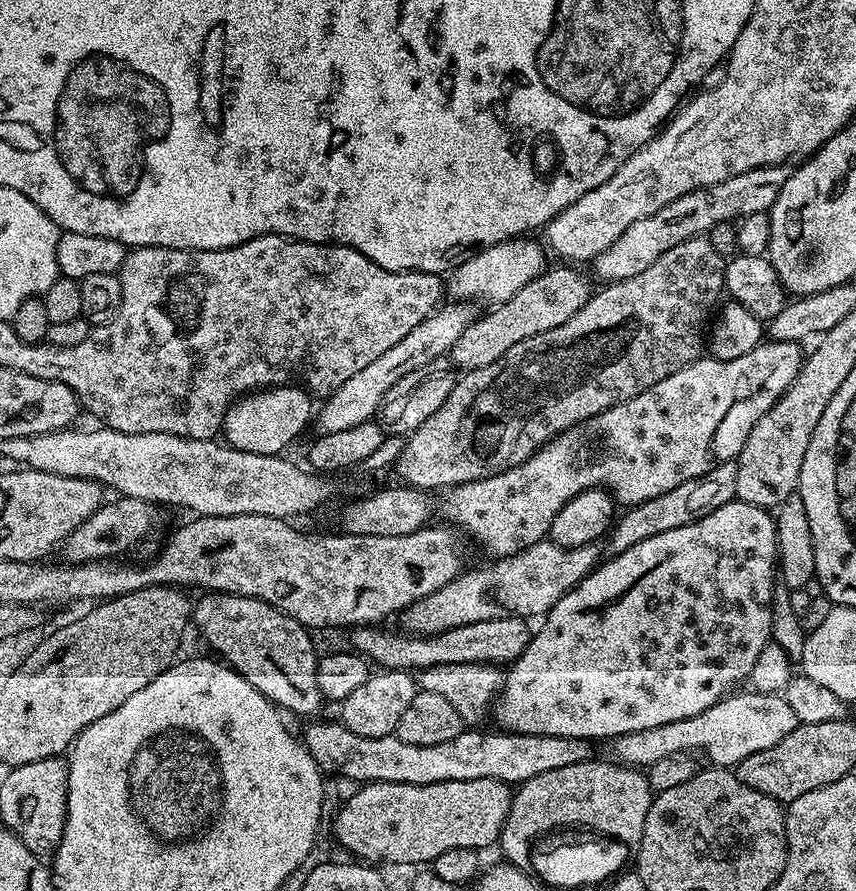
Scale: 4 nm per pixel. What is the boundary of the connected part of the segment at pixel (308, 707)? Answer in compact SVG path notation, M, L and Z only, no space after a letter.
M208 592L199 601L195 601L191 623L200 627L204 640L213 648L219 659L228 667L235 670L239 676L246 678L254 690L258 690L265 698L272 701L277 708L297 712L300 716L315 717L320 704L325 703L324 695L318 690L318 678L316 677L316 662L318 651L312 645L313 633L299 624L294 618L290 618L282 610L270 606L253 596L235 596L229 592Z

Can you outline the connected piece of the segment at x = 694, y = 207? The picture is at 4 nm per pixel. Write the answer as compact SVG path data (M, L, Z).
M787 163L771 164L758 170L746 170L746 174L734 174L734 178L726 178L726 182L690 190L690 194L682 194L682 198L674 198L670 206L662 206L662 210L654 210L654 214L646 214L646 218L638 218L638 222L622 230L614 246L602 250L602 254L591 261L590 268L596 271L595 279L611 282L634 278L634 274L642 274L650 262L662 258L666 250L674 250L678 242L707 234L716 223L736 222L750 214L768 212L782 186L786 186L790 175L788 167Z

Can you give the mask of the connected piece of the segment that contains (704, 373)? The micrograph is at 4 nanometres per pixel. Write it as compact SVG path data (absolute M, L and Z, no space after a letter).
M772 340L771 342L761 342L754 350L750 350L750 354L742 354L742 358L734 358L733 360L701 358L695 360L694 363L688 364L682 370L670 374L670 378L662 378L662 382L650 386L650 390L642 390L642 394L638 394L618 406L610 406L606 410L602 410L602 414L594 414L590 418L586 418L581 424L575 424L572 428L567 428L565 432L560 433L560 435L554 437L548 443L543 444L533 456L526 458L526 462L522 462L518 466L508 468L504 472L487 476L481 480L471 480L465 484L455 485L447 493L449 496L448 501L444 504L444 512L453 520L451 523L457 529L459 529L458 527L465 528L489 552L489 557L499 558L518 554L522 550L534 546L539 540L545 539L550 526L554 522L554 514L558 514L558 510L562 510L562 506L566 506L566 502L570 502L570 498L582 494L588 488L610 490L612 499L620 506L638 505L646 502L648 499L658 498L659 495L674 490L676 486L681 486L684 482L689 482L691 479L706 474L721 461L735 461L739 457L746 438L750 438L750 430L754 430L756 423L778 403L782 393L791 386L794 378L800 372L806 355L805 349L802 350L800 348L803 347L797 342Z

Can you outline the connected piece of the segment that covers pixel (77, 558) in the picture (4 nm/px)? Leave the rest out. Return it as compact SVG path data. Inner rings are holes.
M117 495L101 504L97 512L74 534L70 534L62 545L62 553L69 565L86 564L89 562L108 562L113 558L120 558L127 548L135 546L139 540L144 540L152 532L152 527L156 524L157 505L150 502L142 502L142 498L130 498L129 496ZM116 499L116 500L112 500Z

